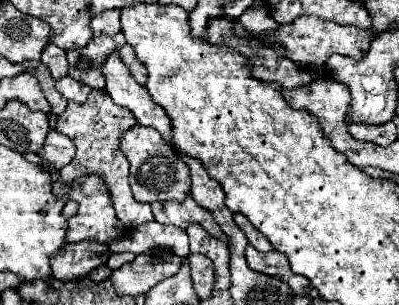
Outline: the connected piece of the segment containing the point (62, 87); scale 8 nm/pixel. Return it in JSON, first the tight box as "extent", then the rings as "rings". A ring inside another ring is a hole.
{"extent":[56,75,92,103],"rings":[[[68,75],[56,81],[56,89],[58,89],[66,99],[76,101],[76,103],[84,103],[84,101],[88,99],[90,91],[92,91],[90,87],[86,87],[86,85],[82,85],[82,83],[78,83],[76,79],[70,79]]]}

